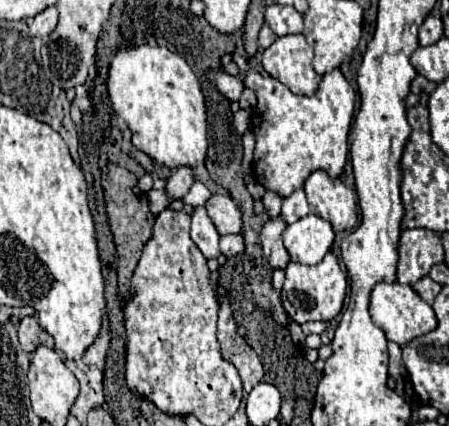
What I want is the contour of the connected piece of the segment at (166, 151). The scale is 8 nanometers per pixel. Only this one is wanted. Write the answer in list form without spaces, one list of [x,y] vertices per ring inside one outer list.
[[[143,44],[139,48],[117,50],[115,58],[111,60],[107,88],[109,88],[109,98],[113,102],[113,110],[127,122],[133,134],[133,146],[137,150],[145,152],[157,164],[167,168],[179,168],[179,166],[195,168],[199,160],[207,158],[209,140],[207,140],[205,98],[201,94],[201,88],[193,70],[181,56],[169,52],[167,48],[149,46],[149,44]]]

